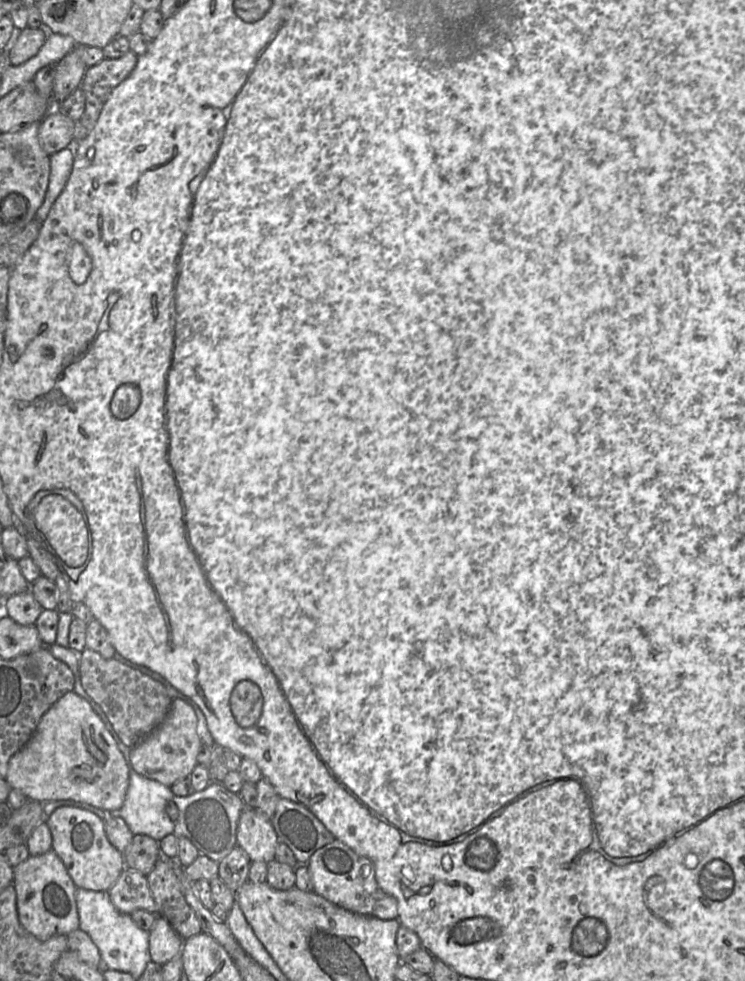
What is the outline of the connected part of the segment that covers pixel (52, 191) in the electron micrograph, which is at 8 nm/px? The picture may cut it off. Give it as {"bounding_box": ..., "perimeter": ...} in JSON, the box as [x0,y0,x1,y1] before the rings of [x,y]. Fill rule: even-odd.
{"bounding_box":[34,145,74,224],"perimeter":[[[74,145],[50,155],[50,174],[44,200],[34,219],[40,224],[46,219],[53,203],[64,189],[73,169]]]}

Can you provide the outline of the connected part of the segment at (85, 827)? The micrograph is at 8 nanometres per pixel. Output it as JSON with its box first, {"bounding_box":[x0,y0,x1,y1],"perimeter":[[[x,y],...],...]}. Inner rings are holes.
{"bounding_box":[45,806,125,891],"perimeter":[[[62,806],[45,817],[51,835],[52,850],[62,860],[77,888],[108,891],[125,869],[124,856],[108,840],[104,820],[75,807]]]}

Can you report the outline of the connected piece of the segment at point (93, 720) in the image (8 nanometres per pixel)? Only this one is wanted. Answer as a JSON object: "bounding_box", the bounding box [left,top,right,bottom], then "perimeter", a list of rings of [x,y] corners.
{"bounding_box":[5,691,129,813],"perimeter":[[[70,691],[50,707],[28,742],[10,758],[5,779],[11,789],[21,791],[28,800],[73,800],[116,813],[125,801],[129,769],[90,703]]]}

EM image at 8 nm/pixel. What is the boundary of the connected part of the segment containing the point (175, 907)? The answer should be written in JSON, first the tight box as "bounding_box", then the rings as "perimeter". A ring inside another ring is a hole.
{"bounding_box":[147,857,202,940],"perimeter":[[[160,857],[147,875],[147,881],[158,915],[164,917],[177,934],[186,940],[202,932],[201,924],[184,898],[171,860],[176,859]]]}

